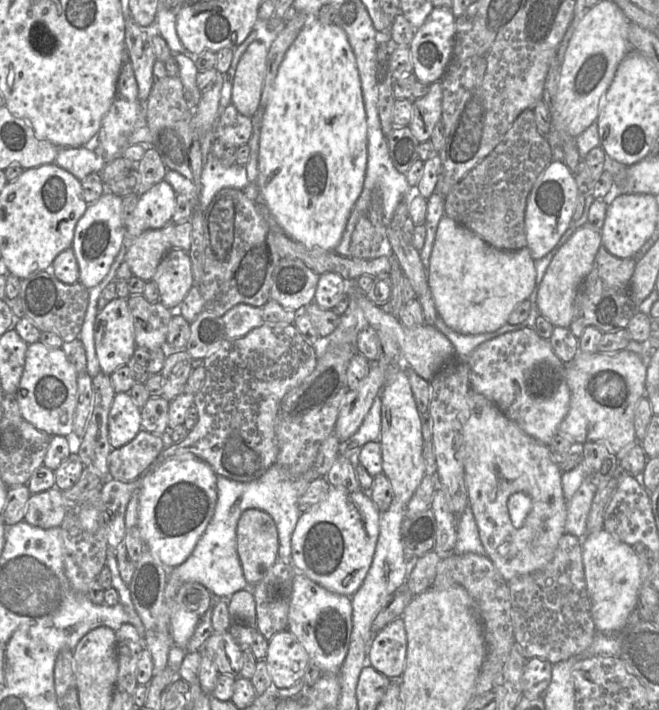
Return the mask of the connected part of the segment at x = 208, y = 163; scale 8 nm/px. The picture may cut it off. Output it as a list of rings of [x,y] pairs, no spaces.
[[[210,151],[205,157],[199,187],[173,170],[167,170],[163,180],[172,186],[176,194],[183,194],[189,199],[193,211],[205,211],[214,196],[224,188],[243,190],[248,185],[245,166],[234,164],[226,167]]]

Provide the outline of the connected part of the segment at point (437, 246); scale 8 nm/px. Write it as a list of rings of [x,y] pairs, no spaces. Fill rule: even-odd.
[[[444,215],[438,224],[427,271],[429,290],[439,317],[461,334],[496,331],[507,323],[519,303],[529,300],[536,280],[534,262],[527,247],[517,251],[497,250]]]

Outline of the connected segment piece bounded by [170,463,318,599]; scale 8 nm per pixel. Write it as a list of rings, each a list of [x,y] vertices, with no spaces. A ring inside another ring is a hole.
[[[277,463],[251,482],[237,482],[217,475],[217,502],[213,517],[188,559],[170,572],[182,583],[193,581],[202,584],[217,599],[229,599],[235,592],[248,588],[237,553],[237,525],[247,509],[263,510],[272,517],[278,532],[278,560],[291,561],[292,533],[301,514],[298,499],[316,478],[318,475],[313,466],[304,474],[291,477]]]

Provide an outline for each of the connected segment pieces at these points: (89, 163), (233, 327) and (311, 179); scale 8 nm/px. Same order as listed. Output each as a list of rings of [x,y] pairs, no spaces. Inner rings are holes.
[[[74,147],[60,148],[54,163],[81,181],[92,172],[100,173],[106,162],[87,147]]]
[[[237,304],[228,310],[222,320],[225,325],[227,340],[234,340],[244,337],[251,330],[264,324],[263,309],[247,304]]]
[[[318,19],[309,21],[288,48],[278,68],[273,89],[264,109],[259,141],[257,187],[262,199],[266,202],[271,214],[295,241],[308,249],[334,251],[343,235],[352,208],[358,199],[364,184],[367,168],[367,121],[364,107],[361,81],[357,69],[356,58],[349,44],[345,31],[338,25],[323,24]]]

